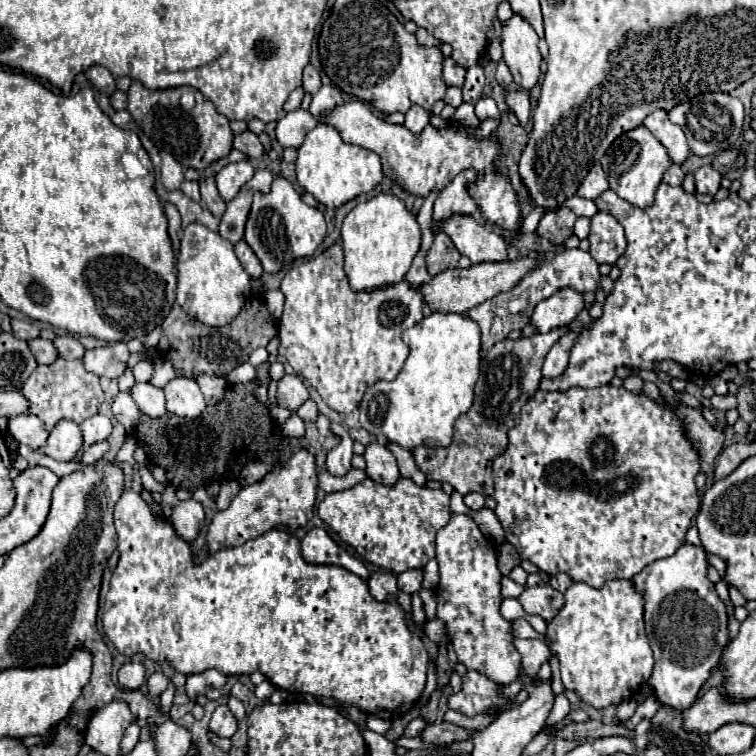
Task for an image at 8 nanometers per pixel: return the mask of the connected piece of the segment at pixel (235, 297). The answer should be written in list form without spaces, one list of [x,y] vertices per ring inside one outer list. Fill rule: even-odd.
[[[188,224],[184,228],[178,252],[178,294],[176,302],[186,314],[192,314],[206,326],[226,326],[236,318],[246,298],[252,294],[250,276],[238,262],[234,246],[218,232],[208,230],[202,224]]]

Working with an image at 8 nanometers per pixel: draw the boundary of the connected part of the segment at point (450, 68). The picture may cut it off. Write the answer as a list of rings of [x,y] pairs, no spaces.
[[[446,58],[444,60],[444,82],[448,84],[448,86],[462,86],[464,84],[464,74],[466,74],[466,70],[462,68],[462,66],[458,66],[452,58]]]

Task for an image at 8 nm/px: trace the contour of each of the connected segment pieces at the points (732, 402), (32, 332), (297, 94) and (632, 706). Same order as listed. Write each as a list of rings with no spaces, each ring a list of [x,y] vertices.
[[[728,394],[728,396],[712,396],[710,398],[710,404],[716,408],[716,410],[730,410],[730,408],[736,408],[736,396]]]
[[[12,318],[12,334],[20,340],[32,340],[32,338],[38,338],[40,328],[34,322]]]
[[[296,88],[296,90],[288,96],[288,102],[284,104],[284,110],[286,110],[286,112],[298,110],[298,108],[300,108],[300,102],[302,102],[302,96],[304,96],[304,90],[302,90],[302,88]]]
[[[630,698],[628,702],[620,702],[620,706],[616,706],[616,716],[618,716],[618,720],[622,720],[622,722],[624,722],[624,720],[630,720],[636,708],[638,708],[638,702],[636,702],[634,698]]]

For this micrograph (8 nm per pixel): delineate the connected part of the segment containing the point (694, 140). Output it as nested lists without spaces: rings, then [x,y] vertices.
[[[706,92],[686,102],[680,102],[668,112],[668,116],[674,124],[678,124],[684,130],[692,154],[708,156],[730,148],[740,138],[742,124],[744,124],[744,106],[738,98],[726,92]]]

